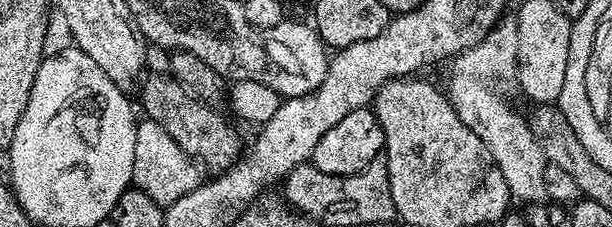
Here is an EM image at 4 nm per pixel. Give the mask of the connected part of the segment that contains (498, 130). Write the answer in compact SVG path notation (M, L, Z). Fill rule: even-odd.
M513 17L502 18L493 30L471 49L448 60L449 103L455 113L471 129L483 145L495 157L495 165L507 181L510 196L514 200L525 199L526 204L540 203L546 198L545 168L547 160L538 145L535 133L529 127L529 120L517 112L513 99L509 96L509 83L517 78L517 50L519 33L517 21Z

